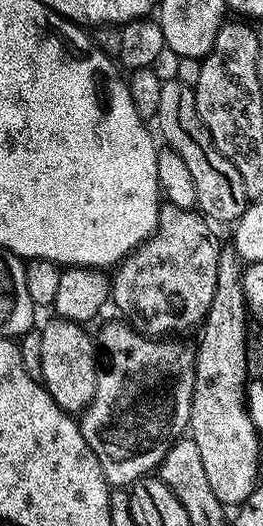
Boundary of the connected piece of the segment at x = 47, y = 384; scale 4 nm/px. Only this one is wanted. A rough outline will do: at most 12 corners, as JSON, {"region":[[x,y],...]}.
{"region":[[81,324],[42,327],[42,386],[65,413],[94,397],[97,348]]}

